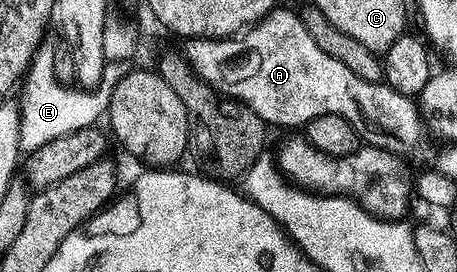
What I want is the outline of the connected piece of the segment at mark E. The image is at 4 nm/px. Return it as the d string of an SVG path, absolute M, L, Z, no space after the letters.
M46 43L40 44L25 77L27 87L21 96L19 114L19 148L24 154L30 155L34 149L78 129L90 129L95 121L107 112L107 104L111 98L111 90L107 87L98 89L81 89L70 87L63 89L61 82L55 78L55 49Z

